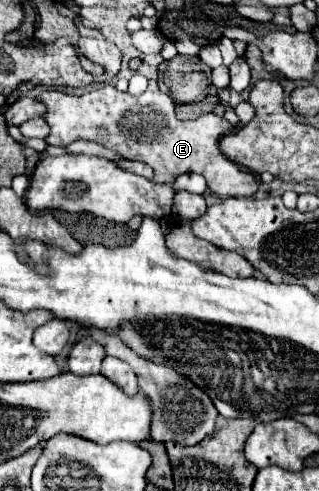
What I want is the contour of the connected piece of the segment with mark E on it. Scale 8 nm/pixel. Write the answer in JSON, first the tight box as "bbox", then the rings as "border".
{"bbox":[40,81,258,197],"border":[[[156,81],[148,83],[148,89],[140,97],[116,91],[116,87],[104,85],[84,95],[68,95],[64,91],[46,91],[40,95],[46,103],[48,113],[44,115],[50,125],[48,145],[68,145],[74,139],[98,141],[96,129],[106,127],[110,139],[106,147],[116,149],[126,159],[142,161],[154,169],[156,183],[172,183],[182,173],[204,175],[208,189],[218,197],[250,197],[258,189],[254,173],[240,169],[236,163],[226,159],[218,147],[220,139],[234,129],[224,117],[216,113],[200,115],[194,121],[178,121],[174,115],[174,101],[158,89]]]}

